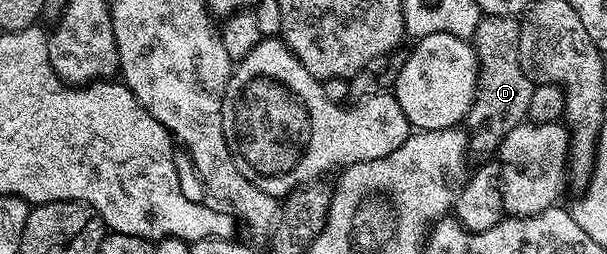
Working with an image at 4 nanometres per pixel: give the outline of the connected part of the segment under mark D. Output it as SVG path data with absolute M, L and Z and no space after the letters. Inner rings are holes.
M484 16L478 22L477 30L473 33L470 43L476 50L476 58L480 61L480 83L476 89L476 97L468 110L466 128L470 133L470 148L473 153L495 153L504 141L504 136L514 130L514 126L528 120L530 110L530 94L534 81L520 64L520 20L514 16Z

